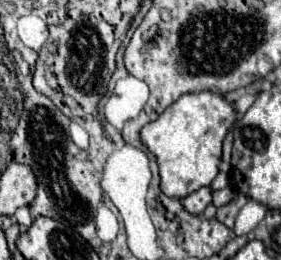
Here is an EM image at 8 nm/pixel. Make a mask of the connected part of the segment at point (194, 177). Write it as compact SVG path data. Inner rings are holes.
M206 90L180 96L158 116L158 120L142 128L140 138L158 160L162 178L160 188L166 196L182 200L198 188L212 184L220 172L218 166L222 162L222 142L236 120L238 112L234 104L222 94Z

